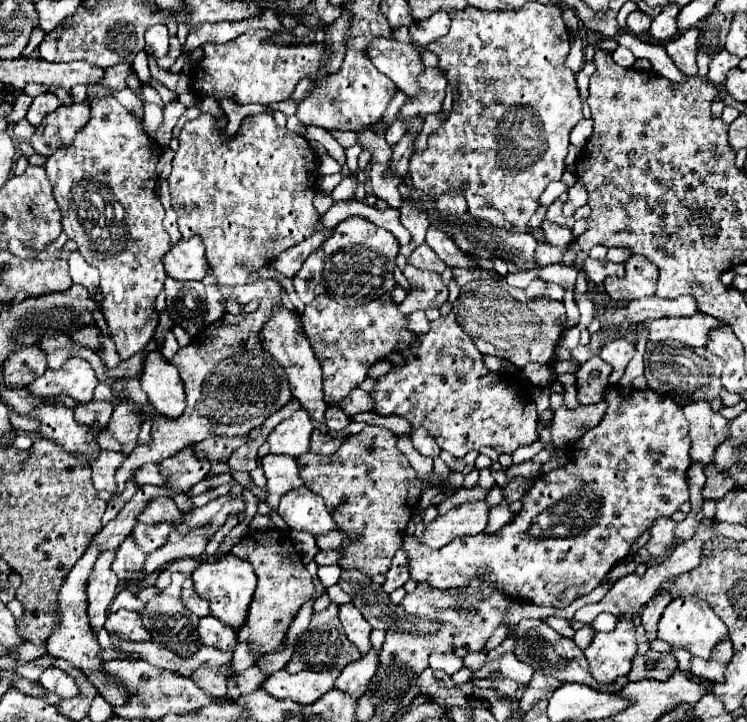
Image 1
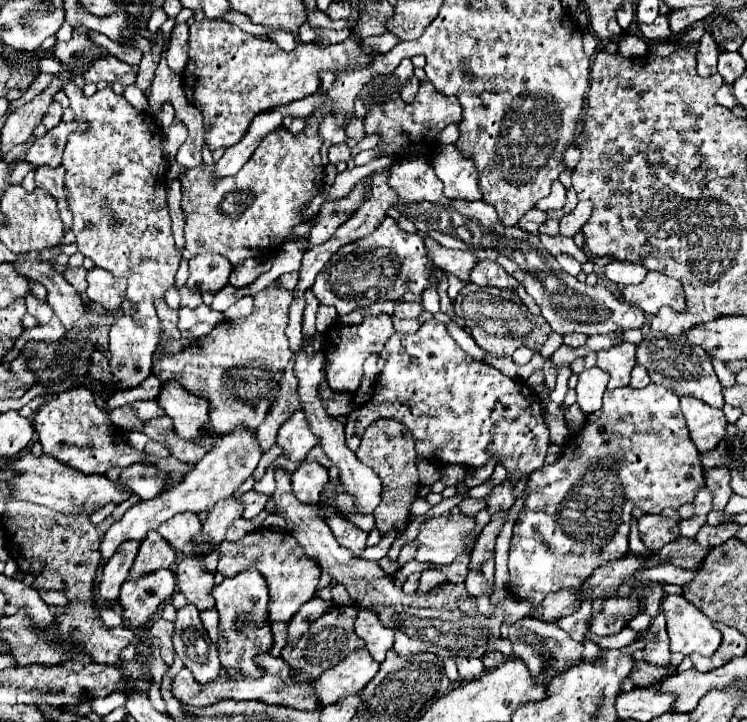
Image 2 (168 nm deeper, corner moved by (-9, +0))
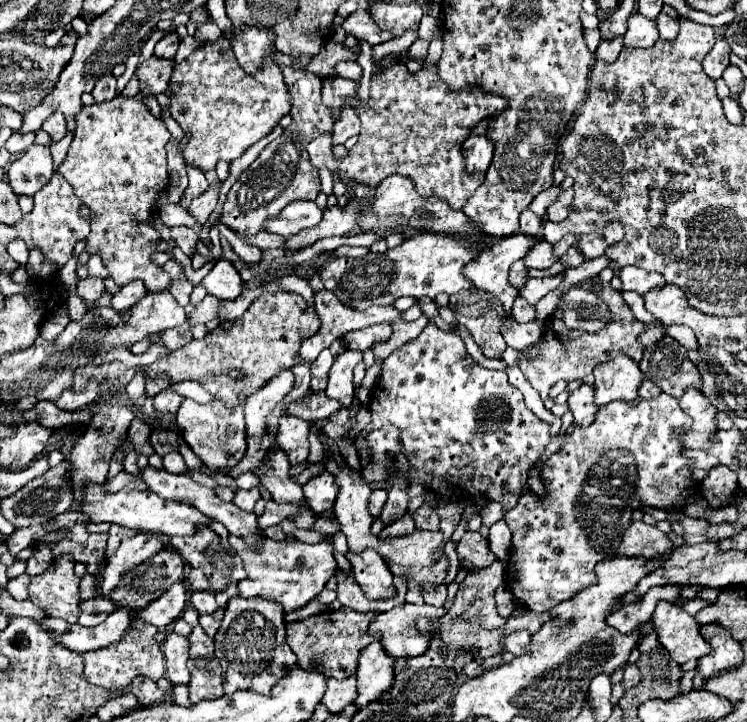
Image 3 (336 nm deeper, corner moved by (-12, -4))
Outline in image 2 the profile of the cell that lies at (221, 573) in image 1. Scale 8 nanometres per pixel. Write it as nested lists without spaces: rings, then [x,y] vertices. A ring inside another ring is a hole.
[[[255,569],[243,571],[237,577],[225,579],[221,585],[213,587],[213,597],[217,601],[221,629],[221,643],[217,645],[217,649],[227,677],[263,677],[263,669],[255,663],[255,657],[269,653],[273,647],[273,633],[269,621],[269,591],[265,579]]]

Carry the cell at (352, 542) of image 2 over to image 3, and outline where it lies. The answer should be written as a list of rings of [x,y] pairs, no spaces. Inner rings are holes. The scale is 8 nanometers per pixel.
[[[364,549],[362,553],[348,551],[346,557],[352,565],[356,583],[362,587],[368,599],[388,599],[396,595],[396,589],[392,585],[392,573],[378,553],[374,553],[372,549]]]

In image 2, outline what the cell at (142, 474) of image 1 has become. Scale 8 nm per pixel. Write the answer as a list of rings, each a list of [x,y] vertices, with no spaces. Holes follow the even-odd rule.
[[[131,465],[129,469],[121,471],[119,483],[133,489],[133,493],[137,493],[141,499],[153,499],[163,491],[163,479],[161,475],[153,477],[155,473],[157,469],[153,465]]]

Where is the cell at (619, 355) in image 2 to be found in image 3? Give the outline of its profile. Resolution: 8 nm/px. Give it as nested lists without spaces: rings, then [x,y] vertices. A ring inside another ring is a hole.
[[[618,355],[606,363],[600,363],[594,369],[596,377],[596,405],[606,405],[616,399],[624,401],[636,401],[638,399],[638,387],[644,379],[642,371],[638,369],[638,363],[630,357]]]

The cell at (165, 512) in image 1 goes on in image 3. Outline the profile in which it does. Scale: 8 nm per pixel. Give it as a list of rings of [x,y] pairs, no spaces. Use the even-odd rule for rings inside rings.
[[[206,525],[196,527],[196,533],[192,535],[170,537],[170,545],[192,567],[206,569],[206,575],[210,577],[210,589],[214,593],[246,577],[242,559],[236,557],[228,539],[222,539]]]

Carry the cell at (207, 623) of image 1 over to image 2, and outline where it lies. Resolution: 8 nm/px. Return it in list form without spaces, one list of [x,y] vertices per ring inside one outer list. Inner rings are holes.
[[[213,607],[213,609],[203,611],[203,613],[201,613],[201,621],[203,621],[203,627],[205,627],[207,633],[209,633],[209,639],[211,639],[213,643],[217,643],[217,641],[219,641],[219,631],[217,631],[219,615],[217,615],[217,609]]]

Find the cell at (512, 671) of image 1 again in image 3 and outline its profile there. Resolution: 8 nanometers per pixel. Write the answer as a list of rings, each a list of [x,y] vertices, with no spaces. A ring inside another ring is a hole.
[[[502,519],[490,527],[488,543],[490,543],[490,549],[496,555],[496,559],[500,559],[500,561],[508,559],[508,555],[510,555],[510,541],[512,541],[510,529],[508,529],[508,525]]]

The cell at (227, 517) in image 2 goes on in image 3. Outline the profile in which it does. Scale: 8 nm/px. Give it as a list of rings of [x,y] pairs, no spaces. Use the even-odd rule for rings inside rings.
[[[254,487],[254,489],[248,489],[248,491],[238,489],[236,495],[234,495],[234,501],[232,501],[232,503],[234,503],[236,507],[240,507],[240,509],[252,513],[252,511],[254,511],[254,505],[256,505],[258,499],[260,499],[260,491],[258,491],[256,487]]]

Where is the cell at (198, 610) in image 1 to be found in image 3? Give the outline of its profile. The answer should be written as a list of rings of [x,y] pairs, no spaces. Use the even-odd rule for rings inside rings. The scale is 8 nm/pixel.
[[[194,591],[194,593],[190,595],[190,601],[192,601],[192,605],[198,609],[198,613],[204,615],[204,613],[214,613],[214,611],[218,609],[214,597],[216,597],[216,595],[210,593],[210,591]]]

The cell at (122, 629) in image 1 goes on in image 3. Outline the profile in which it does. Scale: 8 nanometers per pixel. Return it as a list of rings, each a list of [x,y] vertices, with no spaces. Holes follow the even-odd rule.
[[[168,633],[162,645],[164,659],[166,659],[166,677],[178,685],[190,681],[190,671],[186,667],[188,659],[188,639],[178,633]]]

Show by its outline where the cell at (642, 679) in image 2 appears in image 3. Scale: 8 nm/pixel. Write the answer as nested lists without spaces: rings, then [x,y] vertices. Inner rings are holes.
[[[628,665],[626,671],[624,671],[624,685],[626,687],[636,687],[640,683],[642,675],[640,675],[640,669],[636,665]]]

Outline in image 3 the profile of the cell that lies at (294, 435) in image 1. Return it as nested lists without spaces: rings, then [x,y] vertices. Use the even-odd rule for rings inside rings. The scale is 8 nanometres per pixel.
[[[282,415],[280,423],[278,423],[278,447],[288,455],[290,465],[298,465],[304,463],[308,457],[308,431],[310,431],[310,423],[300,419],[300,417],[292,417],[292,415]]]

